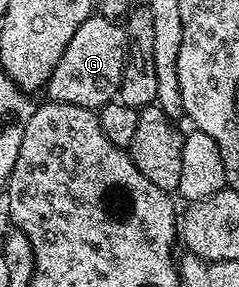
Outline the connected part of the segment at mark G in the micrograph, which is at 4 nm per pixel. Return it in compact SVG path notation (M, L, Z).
M89 23L83 25L68 44L59 69L50 83L51 96L58 101L99 111L113 104L124 84L124 67L130 52L130 38L120 23Z

